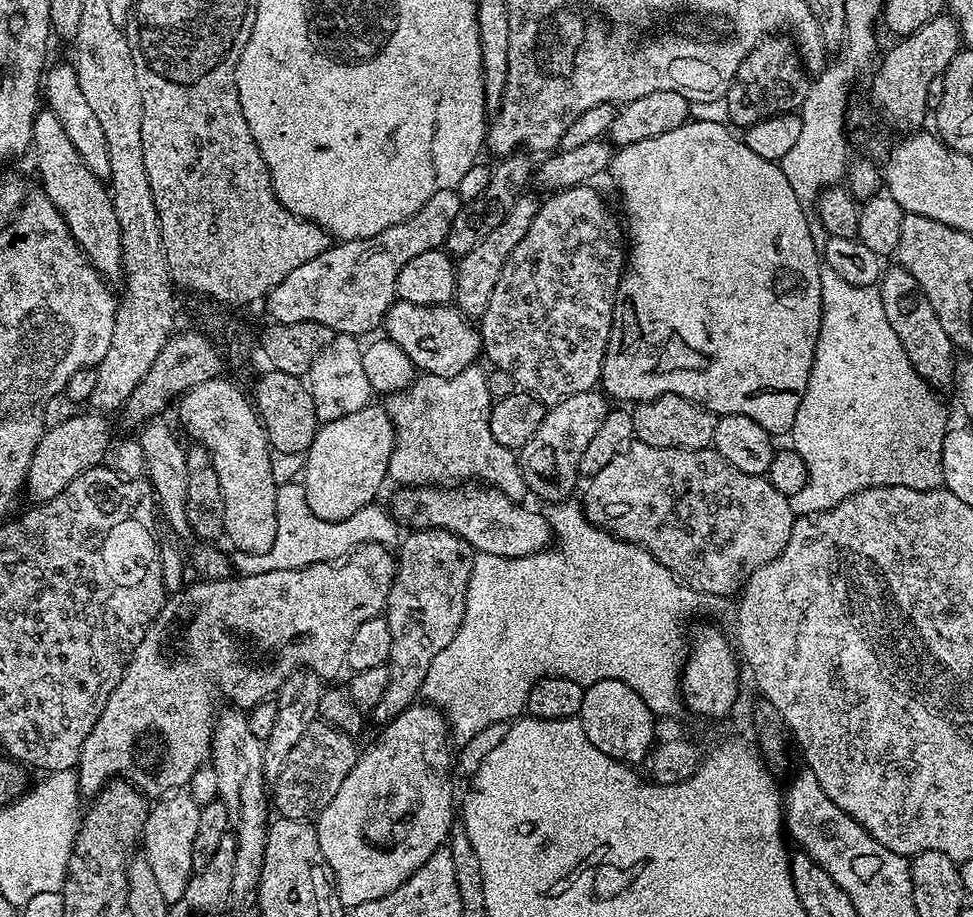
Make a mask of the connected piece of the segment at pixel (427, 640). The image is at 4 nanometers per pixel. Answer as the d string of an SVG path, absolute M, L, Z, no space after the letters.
M417 528L407 533L404 541L399 541L396 577L388 595L386 619L390 626L390 658L386 665L390 674L390 682L385 693L370 710L370 716L377 720L377 725L388 724L398 714L402 714L409 706L417 703L420 687L426 678L426 670L430 670L430 662L438 658L441 650L446 650L450 642L454 642L454 634L458 634L458 626L462 626L462 618L466 614L466 590L470 582L470 574L474 566L476 552L458 534L450 534L441 528Z

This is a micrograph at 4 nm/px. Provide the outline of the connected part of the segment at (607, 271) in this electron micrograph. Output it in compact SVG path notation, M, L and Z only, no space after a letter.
M580 184L576 188L562 188L559 192L551 193L540 205L538 214L534 214L534 222L530 222L530 230L522 237L522 242L514 246L510 258L506 258L506 266L498 274L498 282L494 286L492 300L486 302L486 310L478 317L478 331L480 333L480 346L483 355L488 356L488 364L493 368L506 370L510 378L514 378L517 389L529 392L534 398L538 398L546 406L551 406L565 400L574 398L574 394L593 391L599 385L602 362L606 354L606 346L612 329L612 315L616 305L616 291L620 288L620 277L623 276L626 267L626 236L616 225L608 204L588 184Z

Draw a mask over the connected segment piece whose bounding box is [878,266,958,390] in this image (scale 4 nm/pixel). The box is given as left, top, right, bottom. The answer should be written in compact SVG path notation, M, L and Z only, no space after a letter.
M885 267L878 281L882 310L886 310L886 319L890 321L890 330L898 334L898 342L902 342L902 350L910 358L917 374L934 390L941 390L953 383L957 357L952 357L954 345L952 339L942 330L942 322L938 322L938 314L934 314L934 306L930 306L930 298L922 294L918 282L914 282L914 274L904 268Z

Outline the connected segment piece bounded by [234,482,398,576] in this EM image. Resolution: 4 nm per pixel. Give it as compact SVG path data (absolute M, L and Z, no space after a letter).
M281 483L276 489L276 521L278 530L274 538L274 546L262 554L236 552L234 568L237 573L249 576L262 574L270 570L294 570L305 568L311 564L336 562L348 555L361 544L391 545L397 539L398 525L392 518L392 513L380 502L373 502L358 510L358 514L350 514L350 518L338 522L326 522L310 510L306 502L303 483Z

